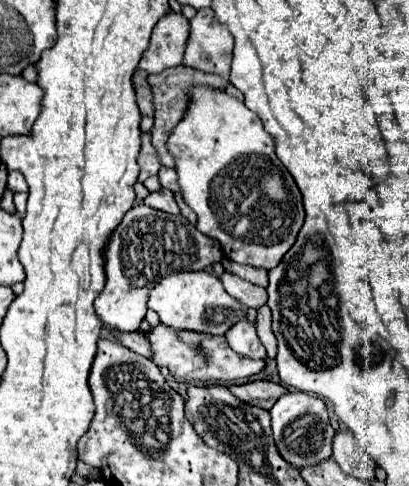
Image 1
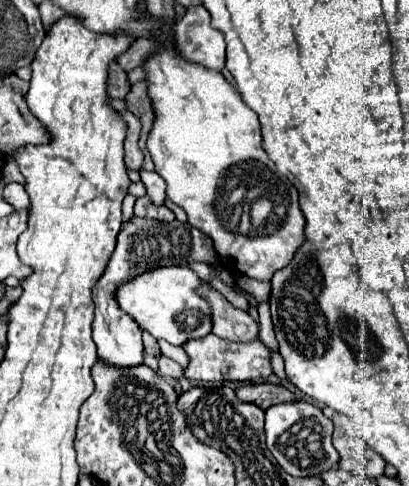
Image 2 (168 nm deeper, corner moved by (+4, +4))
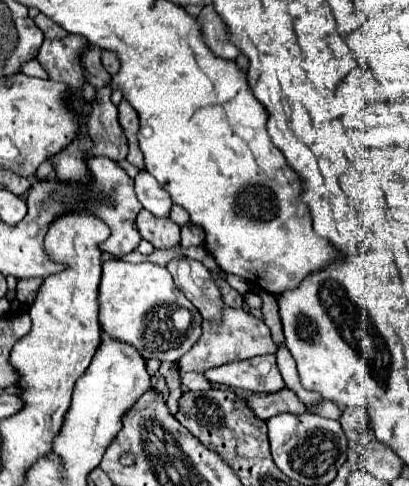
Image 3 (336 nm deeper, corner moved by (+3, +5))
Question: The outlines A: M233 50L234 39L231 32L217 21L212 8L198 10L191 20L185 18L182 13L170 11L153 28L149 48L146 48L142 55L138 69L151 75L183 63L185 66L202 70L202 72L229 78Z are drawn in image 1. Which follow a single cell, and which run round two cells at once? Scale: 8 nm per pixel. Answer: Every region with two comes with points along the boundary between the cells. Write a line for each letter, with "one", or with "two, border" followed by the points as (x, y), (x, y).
A: two, border (190, 20), (189, 34), (182, 62)

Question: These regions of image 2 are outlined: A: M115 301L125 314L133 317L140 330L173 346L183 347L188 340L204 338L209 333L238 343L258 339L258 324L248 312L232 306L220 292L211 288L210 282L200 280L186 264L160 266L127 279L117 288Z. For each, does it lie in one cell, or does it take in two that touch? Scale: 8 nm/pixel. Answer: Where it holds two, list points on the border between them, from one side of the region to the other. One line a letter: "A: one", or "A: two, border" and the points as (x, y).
A: two, border (201, 280), (195, 290), (210, 308), (211, 332)

